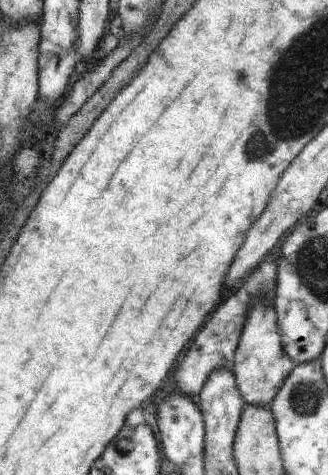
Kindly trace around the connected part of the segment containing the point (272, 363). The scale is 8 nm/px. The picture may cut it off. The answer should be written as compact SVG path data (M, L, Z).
M255 300L249 306L249 312L245 314L245 324L243 324L233 360L232 372L237 380L241 400L249 406L255 404L259 408L268 407L295 365L296 363L283 350L273 302L263 304L261 300Z

